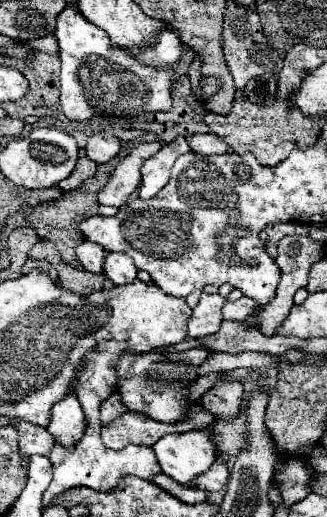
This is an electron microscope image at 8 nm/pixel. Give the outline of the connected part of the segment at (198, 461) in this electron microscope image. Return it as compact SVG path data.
M203 431L165 435L151 449L161 473L183 485L187 485L195 475L205 473L217 455L209 435L203 435Z

